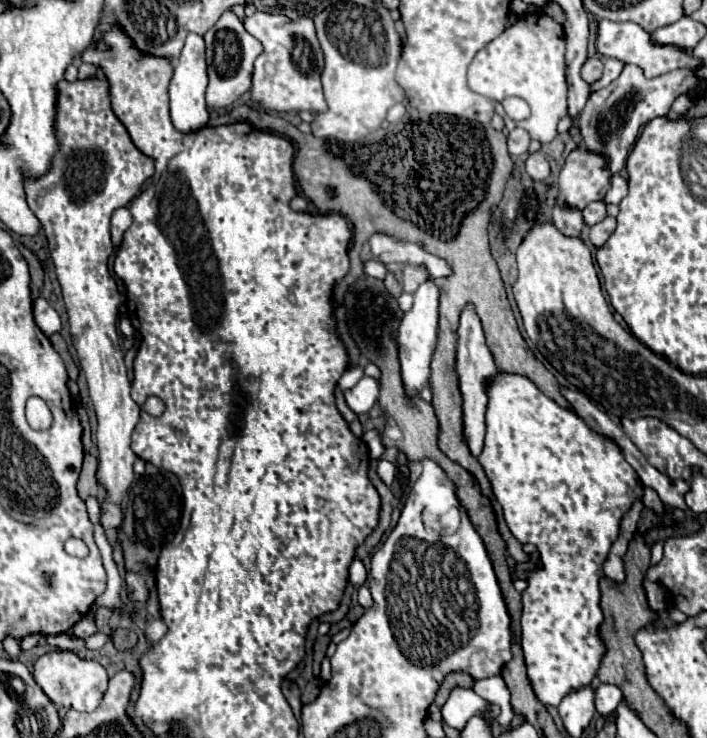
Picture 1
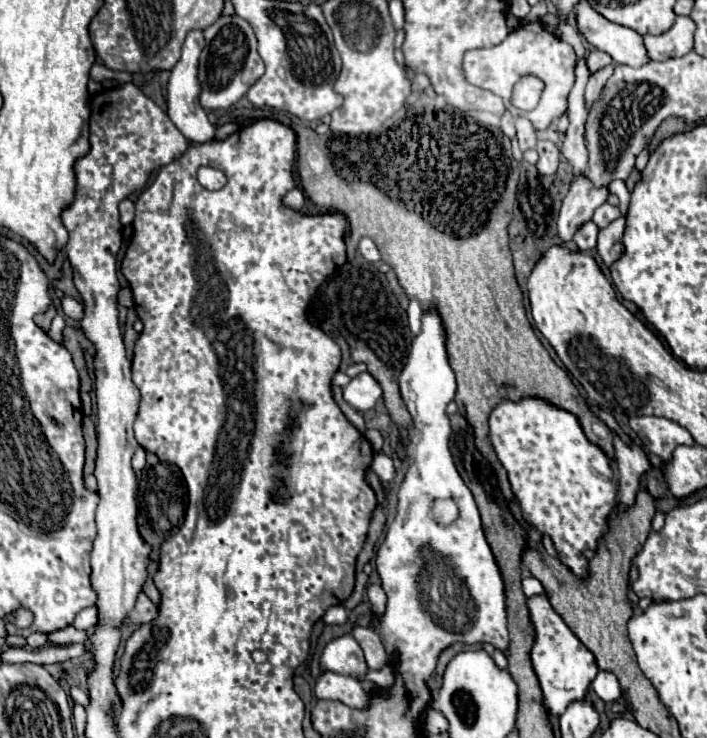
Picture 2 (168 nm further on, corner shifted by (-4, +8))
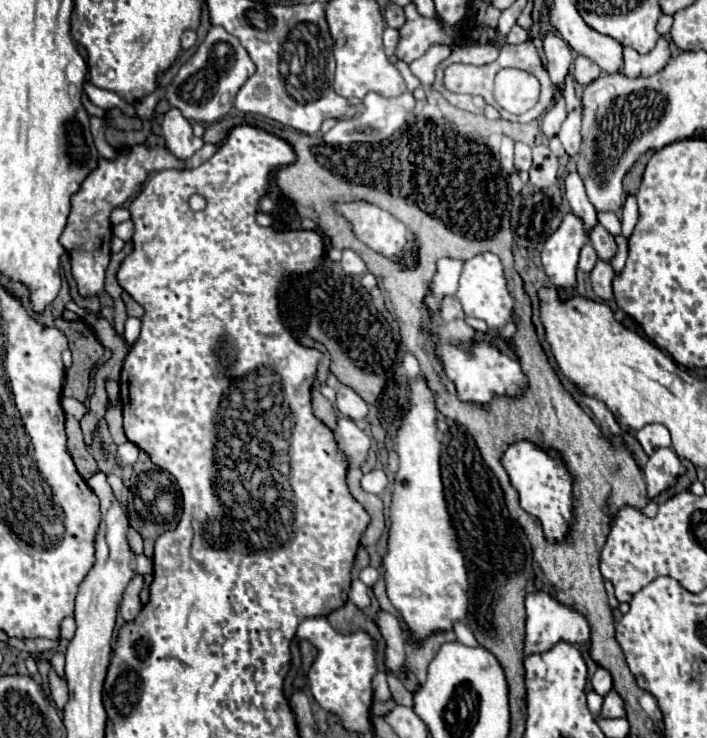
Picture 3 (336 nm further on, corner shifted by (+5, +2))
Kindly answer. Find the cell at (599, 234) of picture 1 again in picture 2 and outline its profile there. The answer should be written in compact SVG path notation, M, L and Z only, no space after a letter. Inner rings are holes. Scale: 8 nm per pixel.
M624 217L616 219L614 223L610 223L606 229L600 229L598 235L598 255L604 261L606 267L610 267L612 263L616 263L622 257L622 235L624 235L624 227L626 221Z

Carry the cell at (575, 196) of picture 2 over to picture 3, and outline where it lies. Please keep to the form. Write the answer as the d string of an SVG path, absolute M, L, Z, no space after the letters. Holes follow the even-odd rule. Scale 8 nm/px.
M567 213L557 231L545 241L541 261L551 283L559 289L575 289L575 269L581 247L589 241L583 221Z

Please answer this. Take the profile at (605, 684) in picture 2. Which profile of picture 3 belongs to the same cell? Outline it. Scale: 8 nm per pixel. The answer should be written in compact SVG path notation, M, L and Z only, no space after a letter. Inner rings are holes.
M597 669L595 675L591 677L591 685L593 685L593 691L601 697L605 697L611 689L613 689L613 681L611 681L611 675L605 671L605 669Z

